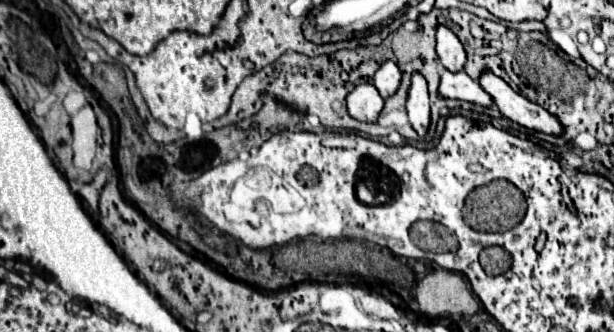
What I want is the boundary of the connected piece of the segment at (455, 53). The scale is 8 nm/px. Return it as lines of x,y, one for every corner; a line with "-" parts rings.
440,26
436,32
436,54
442,62
442,66
450,72
460,72
464,70
466,64
466,50
458,36
448,30
446,26

